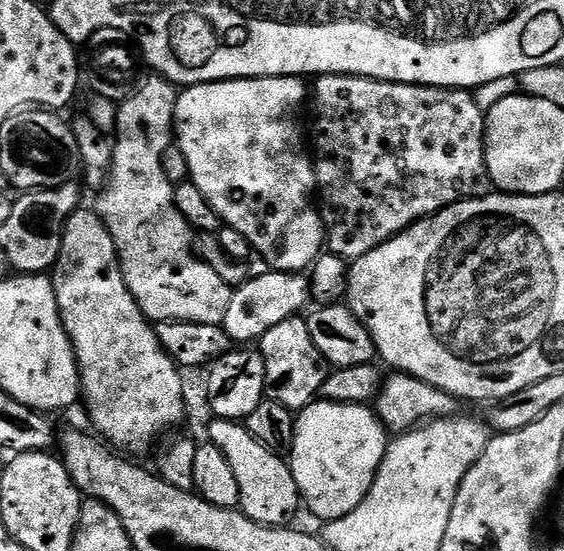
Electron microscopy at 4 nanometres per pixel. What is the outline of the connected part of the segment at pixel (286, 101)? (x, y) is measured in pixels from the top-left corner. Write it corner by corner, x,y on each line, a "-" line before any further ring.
240,77
234,81
210,81
204,85
188,85
175,99
175,131
179,149
185,155
185,163
189,163
190,181
198,187
201,195
209,199
213,211
217,211
220,222
224,226
241,231
245,239
249,239
252,250
260,253
268,261
272,270
280,273
298,273
310,270
317,258
325,249
325,230
323,219
317,205
317,186
315,183
315,162
310,156
303,154
303,129
299,126
299,104
308,100
309,89
297,77

